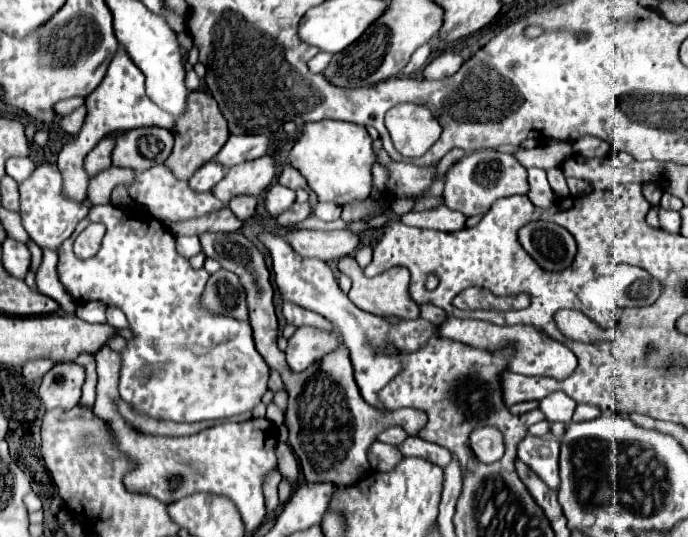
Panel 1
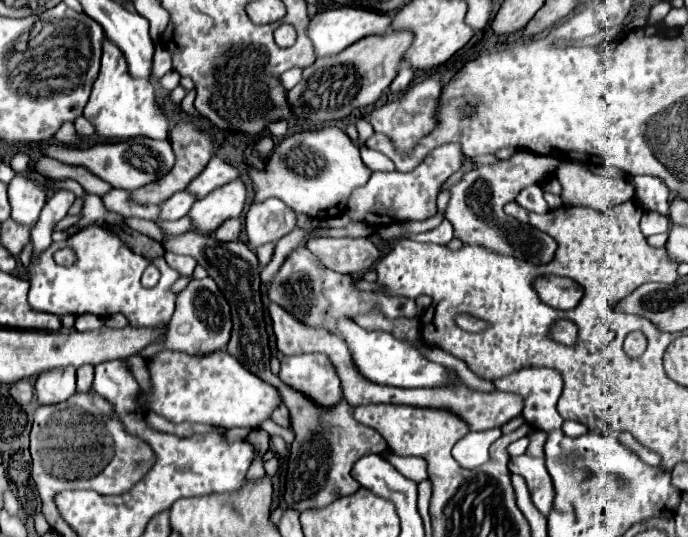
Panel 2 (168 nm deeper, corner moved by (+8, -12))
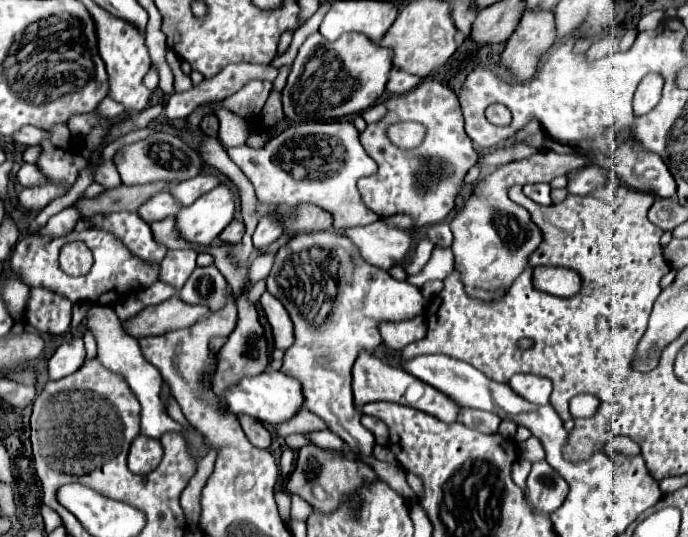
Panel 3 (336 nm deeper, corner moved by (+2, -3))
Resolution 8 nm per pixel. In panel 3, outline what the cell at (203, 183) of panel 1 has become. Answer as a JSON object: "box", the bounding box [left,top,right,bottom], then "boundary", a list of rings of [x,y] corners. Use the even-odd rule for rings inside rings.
{"box":[136,191,180,223],"boundary":[[[160,191],[158,195],[150,197],[136,213],[138,213],[146,223],[152,223],[152,221],[158,221],[158,219],[174,217],[178,211],[180,211],[180,209],[178,209],[176,199],[174,199],[168,191]]]}

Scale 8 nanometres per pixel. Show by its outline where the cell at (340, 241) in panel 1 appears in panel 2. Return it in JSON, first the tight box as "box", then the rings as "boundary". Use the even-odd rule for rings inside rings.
{"box":[306,238,380,274],"boundary":[[[314,238],[306,248],[330,270],[354,274],[370,270],[380,252],[368,238]]]}

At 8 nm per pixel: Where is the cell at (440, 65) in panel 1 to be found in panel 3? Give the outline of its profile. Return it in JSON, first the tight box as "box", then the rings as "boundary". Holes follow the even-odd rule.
{"box":[358,79,478,227],"boundary":[[[424,79],[410,93],[390,97],[386,101],[386,107],[388,107],[388,115],[378,123],[368,125],[366,131],[360,135],[360,143],[364,145],[366,153],[370,153],[378,163],[378,171],[374,175],[362,177],[358,181],[358,189],[362,193],[366,207],[372,209],[382,219],[392,217],[392,215],[410,215],[414,225],[418,225],[418,227],[444,221],[446,215],[454,209],[456,195],[464,183],[468,169],[478,161],[474,145],[464,131],[464,119],[462,119],[458,97],[448,87],[444,87],[442,83],[438,83],[434,79]],[[396,121],[420,121],[426,127],[426,139],[416,149],[410,149],[410,151],[402,151],[402,149],[394,147],[394,143],[390,143],[390,139],[386,135],[386,127],[390,123],[396,123]]]}

